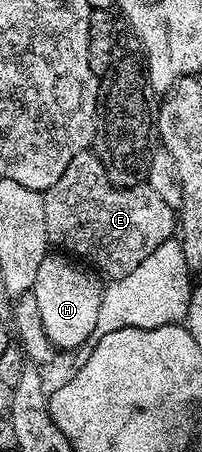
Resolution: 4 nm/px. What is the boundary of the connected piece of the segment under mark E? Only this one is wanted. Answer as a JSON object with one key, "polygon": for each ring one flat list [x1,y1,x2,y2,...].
{"polygon":[[93,150,76,154,64,174,60,174,60,182,44,195,47,241,58,247,55,249,93,266,110,280,132,274,156,246,171,239,176,232,176,209,168,206,145,182,131,188,117,188]]}

